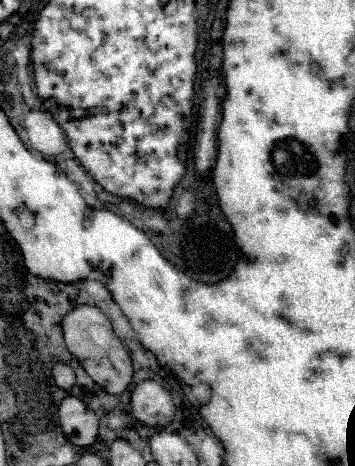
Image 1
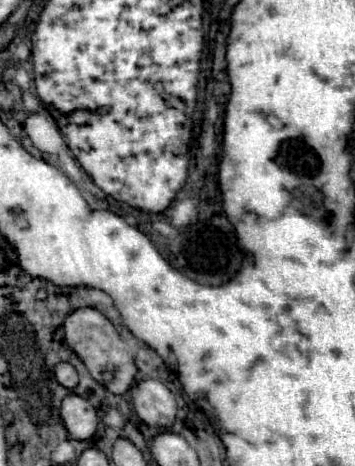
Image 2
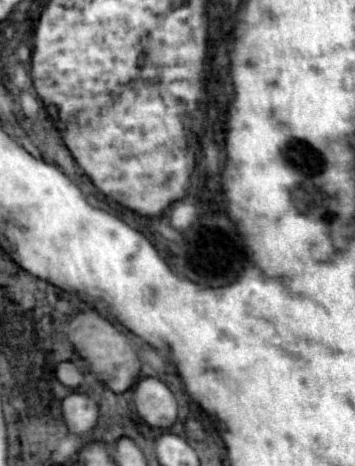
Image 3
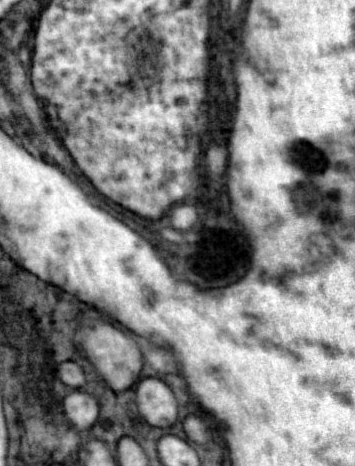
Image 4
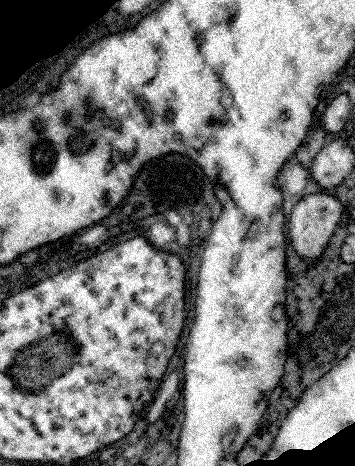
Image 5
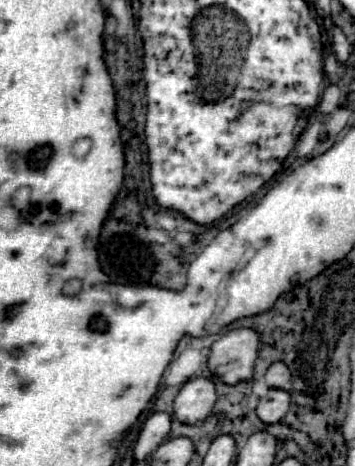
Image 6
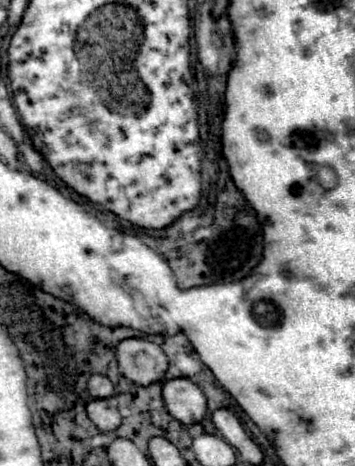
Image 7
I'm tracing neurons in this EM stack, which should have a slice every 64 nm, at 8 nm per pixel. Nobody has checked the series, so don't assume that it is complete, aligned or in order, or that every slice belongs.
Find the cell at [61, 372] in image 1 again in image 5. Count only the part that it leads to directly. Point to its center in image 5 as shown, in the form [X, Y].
[352, 250]

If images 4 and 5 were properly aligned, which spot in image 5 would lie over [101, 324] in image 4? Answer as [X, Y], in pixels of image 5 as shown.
[295, 252]

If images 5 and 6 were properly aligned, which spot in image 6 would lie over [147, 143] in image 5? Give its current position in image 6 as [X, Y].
[84, 253]

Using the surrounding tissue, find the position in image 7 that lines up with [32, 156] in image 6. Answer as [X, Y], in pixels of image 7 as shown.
[311, 138]

